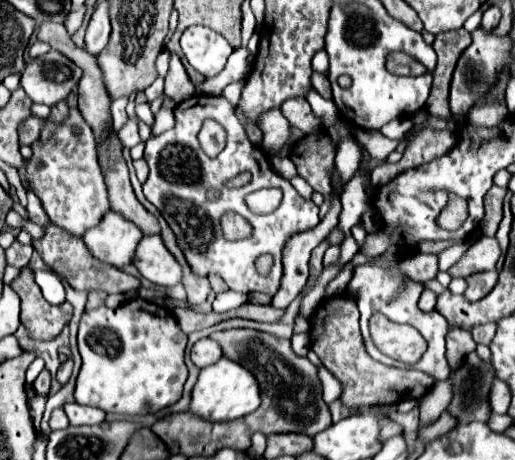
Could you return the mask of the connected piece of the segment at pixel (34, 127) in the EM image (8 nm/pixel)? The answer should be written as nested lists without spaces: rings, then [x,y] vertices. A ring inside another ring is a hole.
[[[31,116],[29,120],[25,120],[25,124],[21,124],[21,144],[31,146],[33,142],[39,140],[41,136],[41,128],[47,124],[47,120]]]

